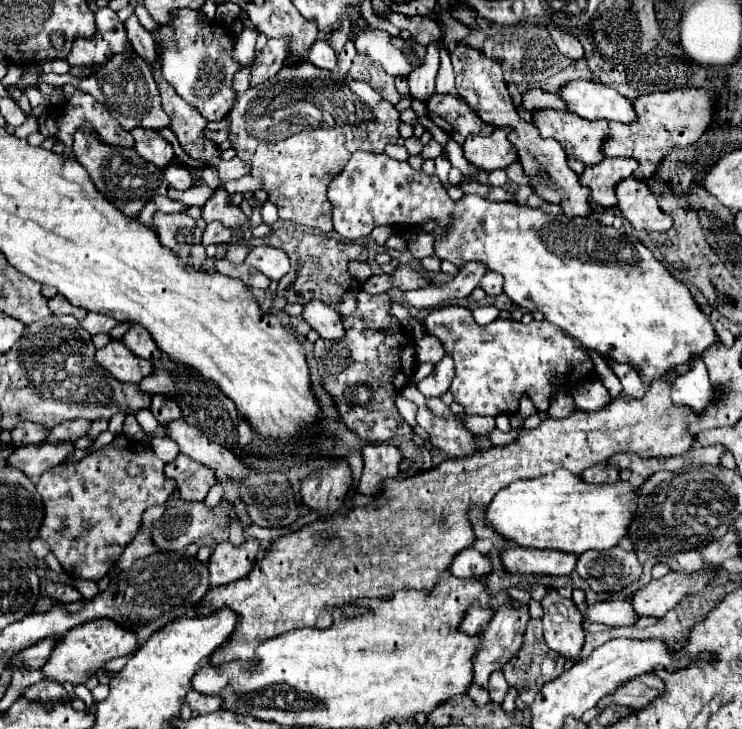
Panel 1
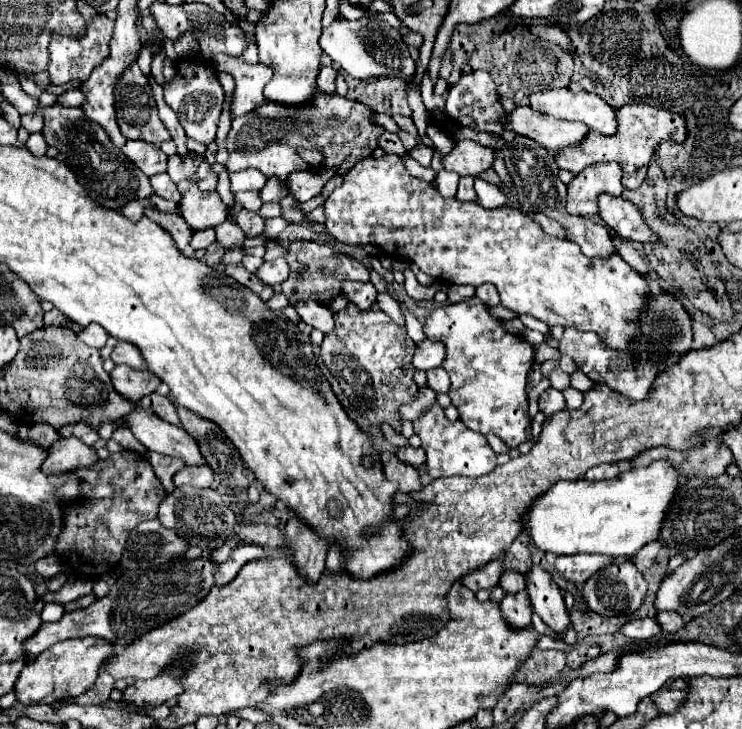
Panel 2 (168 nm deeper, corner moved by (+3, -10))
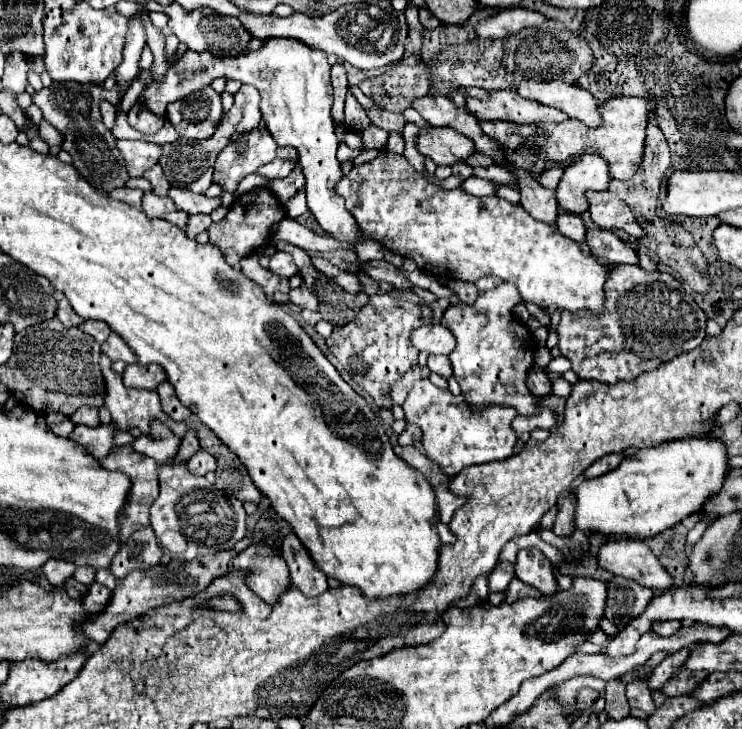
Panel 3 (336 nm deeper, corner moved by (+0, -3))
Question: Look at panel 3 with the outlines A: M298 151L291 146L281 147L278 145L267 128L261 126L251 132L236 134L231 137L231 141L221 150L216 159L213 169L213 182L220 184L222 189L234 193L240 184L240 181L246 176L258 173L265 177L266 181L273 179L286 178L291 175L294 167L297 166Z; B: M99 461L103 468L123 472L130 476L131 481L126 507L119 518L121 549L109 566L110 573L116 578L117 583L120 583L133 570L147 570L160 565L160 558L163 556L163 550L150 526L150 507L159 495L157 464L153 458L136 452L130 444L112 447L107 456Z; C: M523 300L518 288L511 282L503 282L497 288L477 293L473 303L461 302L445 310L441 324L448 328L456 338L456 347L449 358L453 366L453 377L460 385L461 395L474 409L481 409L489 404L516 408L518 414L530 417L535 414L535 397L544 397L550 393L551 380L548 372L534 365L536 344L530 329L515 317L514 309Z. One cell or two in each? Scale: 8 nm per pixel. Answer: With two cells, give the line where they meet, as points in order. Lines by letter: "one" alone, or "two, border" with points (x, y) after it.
A: two, border (296, 162), (277, 158), (262, 165), (257, 172)
B: two, border (149, 525), (138, 528), (121, 543)
C: two, border (533, 365), (526, 373), (525, 386), (535, 396)

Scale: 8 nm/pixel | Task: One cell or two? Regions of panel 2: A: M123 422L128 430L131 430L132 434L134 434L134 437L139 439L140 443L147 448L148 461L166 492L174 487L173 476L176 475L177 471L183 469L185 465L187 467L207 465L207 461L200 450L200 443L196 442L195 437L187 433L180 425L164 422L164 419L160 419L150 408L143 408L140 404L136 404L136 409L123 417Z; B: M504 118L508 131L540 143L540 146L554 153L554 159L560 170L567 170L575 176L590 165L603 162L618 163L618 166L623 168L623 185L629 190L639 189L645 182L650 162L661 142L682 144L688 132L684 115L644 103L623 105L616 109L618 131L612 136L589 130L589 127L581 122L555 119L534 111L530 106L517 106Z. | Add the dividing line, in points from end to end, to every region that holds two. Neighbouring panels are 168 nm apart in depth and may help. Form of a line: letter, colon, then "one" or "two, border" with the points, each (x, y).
A: two, border (148, 452), (154, 451), (169, 456), (177, 456), (185, 464)
B: two, border (589, 130), (580, 142), (569, 145), (554, 154)

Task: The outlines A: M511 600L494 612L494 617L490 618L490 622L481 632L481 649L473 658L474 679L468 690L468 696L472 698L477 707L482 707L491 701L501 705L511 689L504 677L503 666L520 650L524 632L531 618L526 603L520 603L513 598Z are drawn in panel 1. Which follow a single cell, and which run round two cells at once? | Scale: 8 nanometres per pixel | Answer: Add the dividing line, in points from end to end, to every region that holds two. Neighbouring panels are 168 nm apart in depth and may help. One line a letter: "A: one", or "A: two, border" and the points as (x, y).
A: two, border (502, 670), (494, 670), (489, 675), (488, 694), (491, 700)

